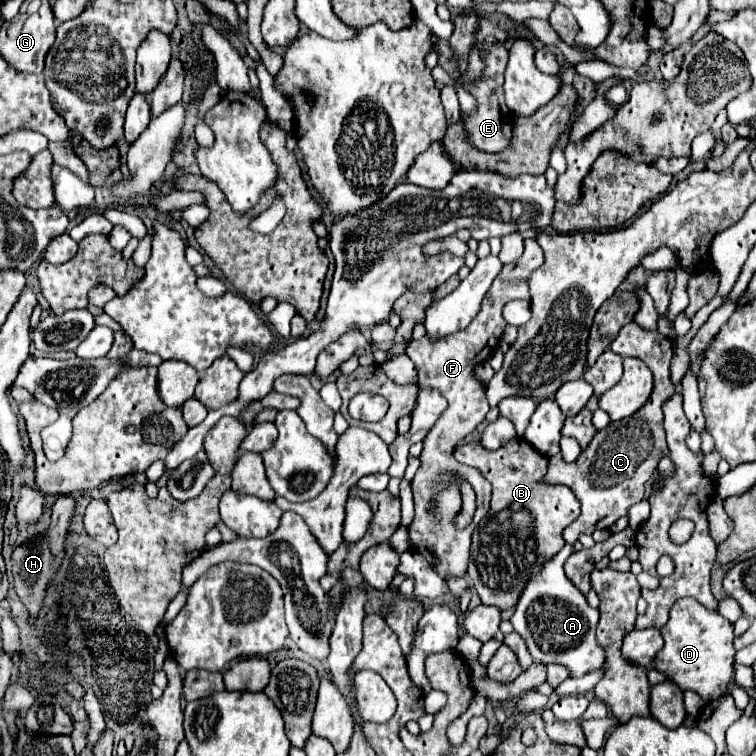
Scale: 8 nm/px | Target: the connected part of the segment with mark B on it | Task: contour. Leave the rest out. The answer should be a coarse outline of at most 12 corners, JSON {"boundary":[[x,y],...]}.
{"boundary":[[523,437],[455,449],[493,485],[467,575],[483,603],[515,607],[565,545],[579,499],[543,485]]}

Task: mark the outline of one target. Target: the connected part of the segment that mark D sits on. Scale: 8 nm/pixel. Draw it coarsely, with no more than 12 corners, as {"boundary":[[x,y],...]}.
{"boundary":[[679,599],[656,669],[705,701],[733,677],[733,625]]}

